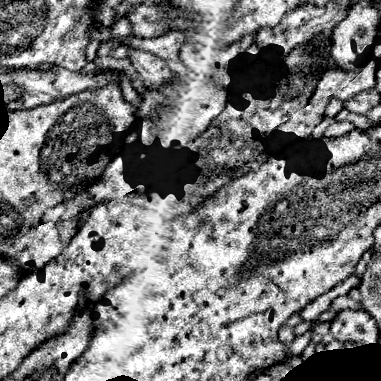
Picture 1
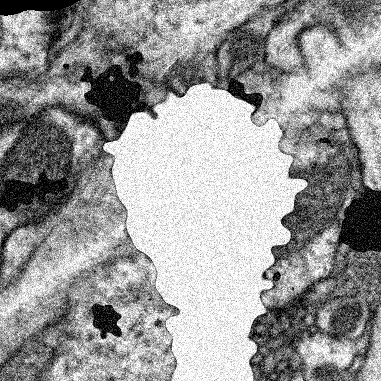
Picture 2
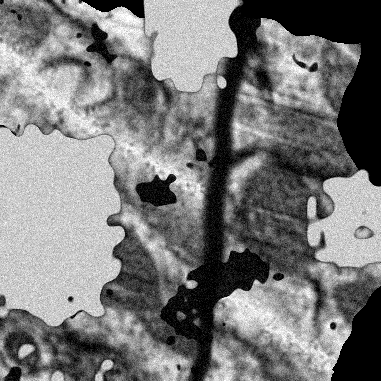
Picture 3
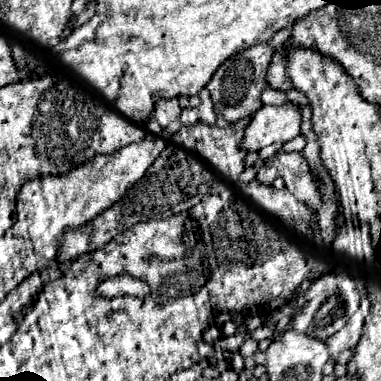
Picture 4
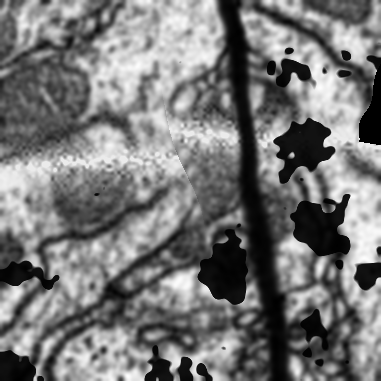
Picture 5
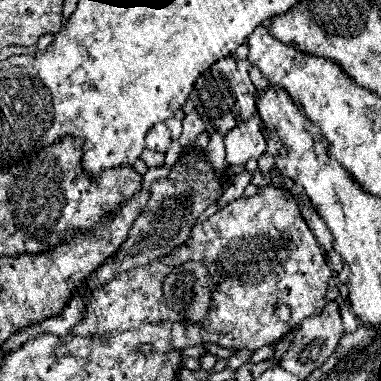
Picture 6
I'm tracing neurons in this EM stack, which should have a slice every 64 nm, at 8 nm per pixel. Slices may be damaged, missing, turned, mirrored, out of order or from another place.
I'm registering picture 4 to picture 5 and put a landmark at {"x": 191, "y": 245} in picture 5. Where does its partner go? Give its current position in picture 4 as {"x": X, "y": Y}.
{"x": 151, "y": 203}

